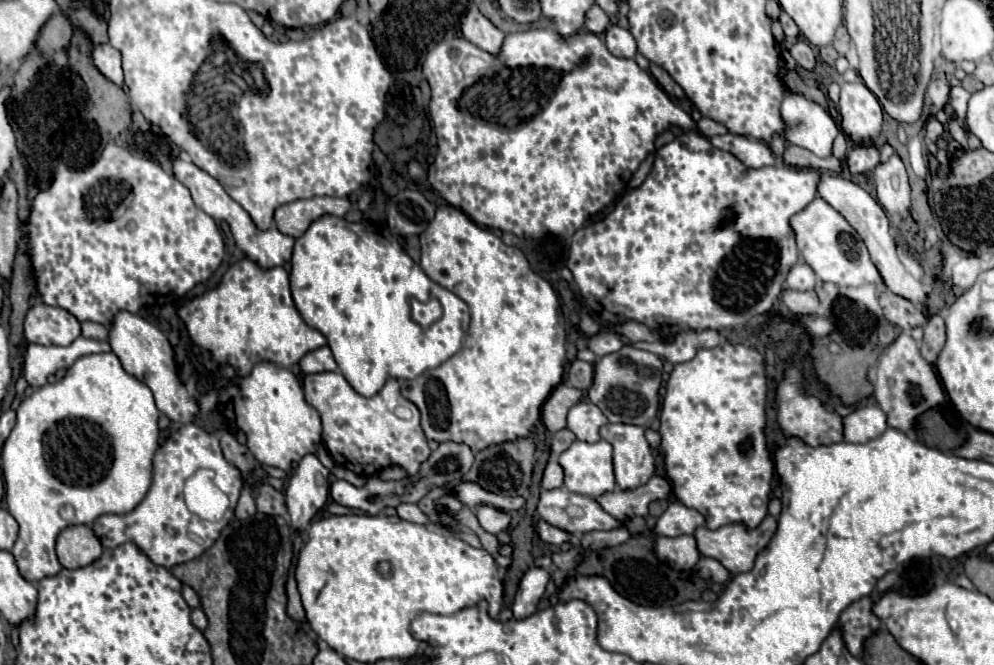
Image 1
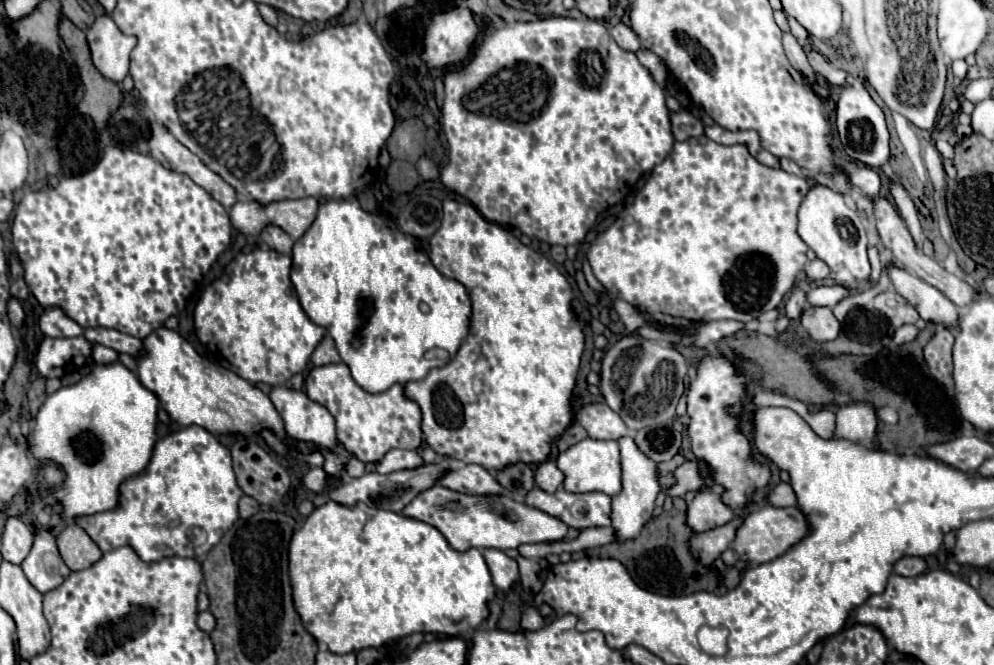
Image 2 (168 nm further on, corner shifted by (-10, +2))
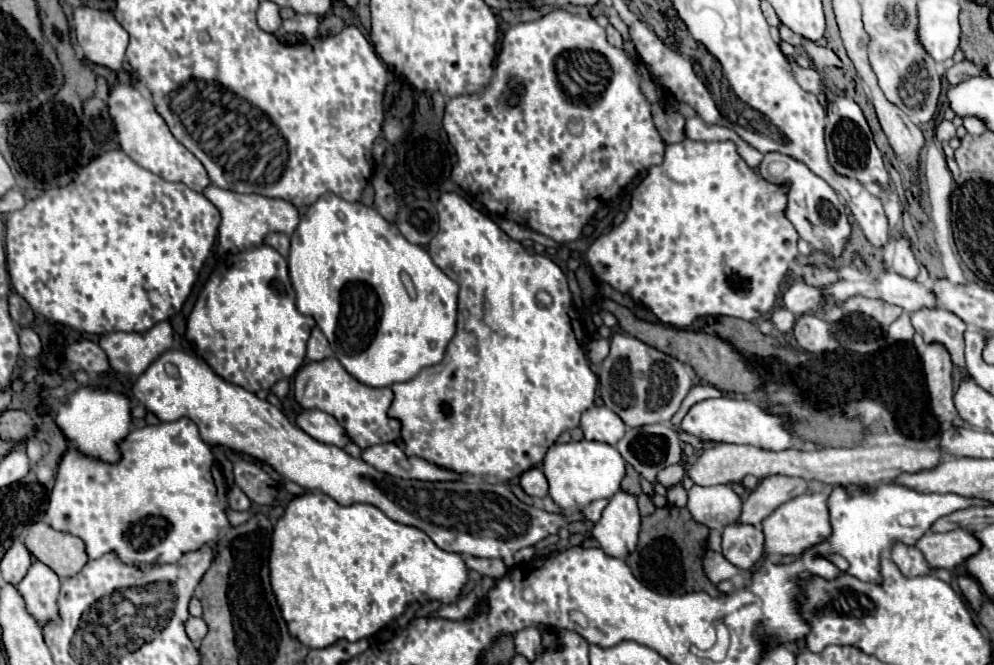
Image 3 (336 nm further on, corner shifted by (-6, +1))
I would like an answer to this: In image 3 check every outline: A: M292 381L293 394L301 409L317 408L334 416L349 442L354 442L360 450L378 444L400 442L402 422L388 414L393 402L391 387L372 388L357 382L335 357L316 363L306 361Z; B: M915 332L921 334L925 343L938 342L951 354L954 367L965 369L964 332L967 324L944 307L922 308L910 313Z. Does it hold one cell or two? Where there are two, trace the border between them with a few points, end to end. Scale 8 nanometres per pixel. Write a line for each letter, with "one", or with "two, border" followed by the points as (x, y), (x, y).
A: one
B: one

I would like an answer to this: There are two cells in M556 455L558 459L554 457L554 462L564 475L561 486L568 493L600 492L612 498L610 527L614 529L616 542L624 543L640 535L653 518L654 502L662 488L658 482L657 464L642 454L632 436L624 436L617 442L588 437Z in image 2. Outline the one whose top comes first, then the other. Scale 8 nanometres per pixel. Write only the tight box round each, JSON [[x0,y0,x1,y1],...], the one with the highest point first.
[[611,436,662,543],[554,437,622,498]]

